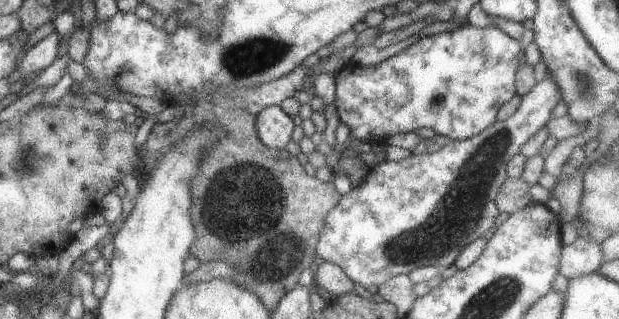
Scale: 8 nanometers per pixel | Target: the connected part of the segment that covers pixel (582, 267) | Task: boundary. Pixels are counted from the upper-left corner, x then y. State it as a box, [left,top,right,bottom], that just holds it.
[557,237,602,279]

